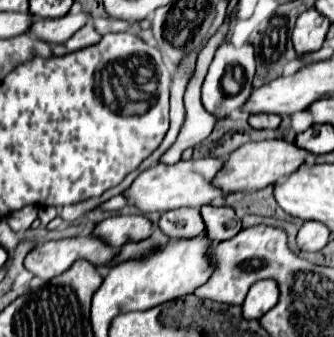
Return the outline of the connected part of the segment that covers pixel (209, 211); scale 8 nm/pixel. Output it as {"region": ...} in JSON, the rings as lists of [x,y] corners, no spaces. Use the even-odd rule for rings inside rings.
{"region":[[[203,206],[201,218],[205,222],[205,232],[211,240],[229,240],[241,230],[241,220],[229,206]]]}

